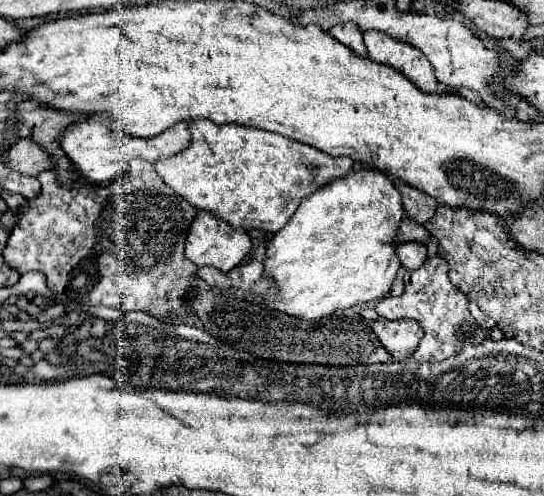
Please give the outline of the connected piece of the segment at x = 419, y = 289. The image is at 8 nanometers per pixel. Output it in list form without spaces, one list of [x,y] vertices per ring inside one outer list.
[[[441,256],[429,258],[421,268],[409,270],[403,276],[405,292],[401,296],[389,296],[377,302],[375,310],[381,318],[413,318],[423,328],[425,336],[419,342],[419,348],[413,352],[417,362],[441,362],[453,356],[459,350],[457,330],[464,322],[474,320],[468,310],[469,299],[463,292],[451,284],[448,278],[448,264]]]

